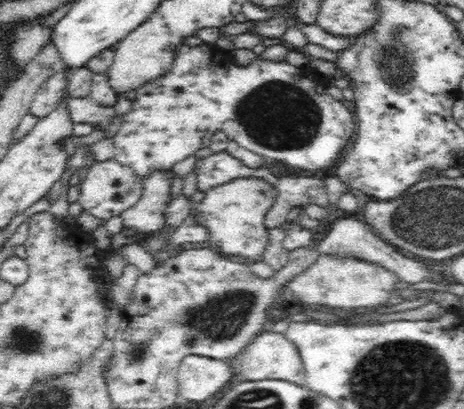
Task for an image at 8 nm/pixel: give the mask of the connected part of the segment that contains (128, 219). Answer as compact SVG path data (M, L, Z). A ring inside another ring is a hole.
M154 171L142 178L142 195L132 207L121 213L124 228L132 228L139 237L163 234L165 209L172 201L170 185L174 175L171 171Z

